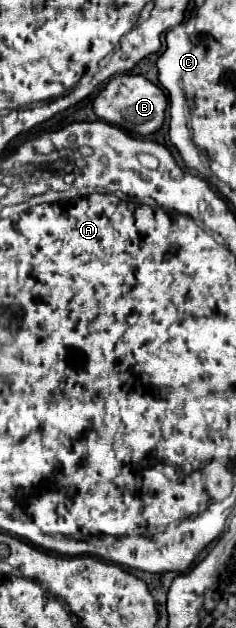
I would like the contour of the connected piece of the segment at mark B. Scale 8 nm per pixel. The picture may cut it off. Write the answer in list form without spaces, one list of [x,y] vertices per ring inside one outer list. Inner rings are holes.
[[[130,73],[114,76],[104,90],[94,98],[94,112],[98,118],[120,126],[126,132],[148,136],[154,134],[162,128],[164,118],[166,118],[166,106],[168,98],[164,90],[150,80],[146,80],[142,75],[133,75]]]

